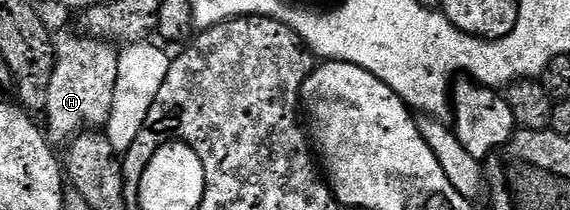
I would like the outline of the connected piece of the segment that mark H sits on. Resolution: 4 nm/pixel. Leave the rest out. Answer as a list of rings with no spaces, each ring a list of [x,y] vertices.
[[[72,33],[56,35],[56,61],[47,89],[47,105],[44,117],[48,121],[46,133],[56,145],[71,140],[78,130],[98,129],[108,122],[113,109],[113,93],[117,84],[119,52],[103,41],[95,41],[91,36],[78,37]]]

